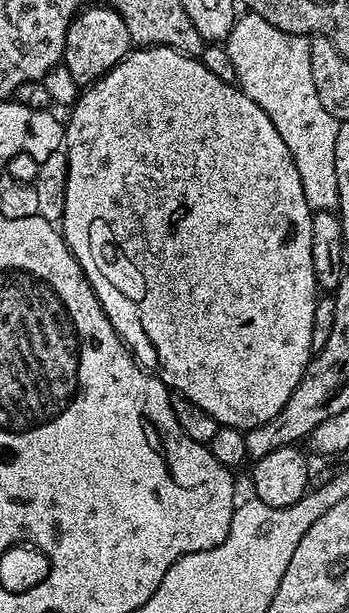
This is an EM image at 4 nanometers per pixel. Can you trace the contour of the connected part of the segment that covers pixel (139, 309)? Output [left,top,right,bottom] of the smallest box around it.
[58,46,318,433]

